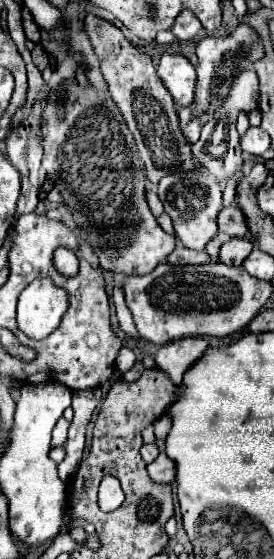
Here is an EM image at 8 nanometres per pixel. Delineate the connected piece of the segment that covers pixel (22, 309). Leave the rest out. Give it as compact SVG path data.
M48 279L30 283L18 299L18 327L32 339L42 339L56 329L68 307L66 291Z

